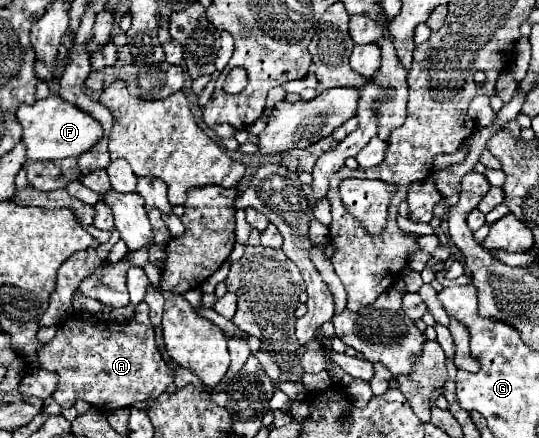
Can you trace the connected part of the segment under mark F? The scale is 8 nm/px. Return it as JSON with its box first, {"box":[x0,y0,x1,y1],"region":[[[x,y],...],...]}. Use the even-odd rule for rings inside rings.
{"box":[16,96,102,160],"region":[[[48,96],[36,100],[32,106],[18,106],[16,118],[22,126],[22,142],[26,146],[26,156],[30,160],[62,160],[68,156],[80,156],[90,150],[102,136],[102,126],[70,102],[60,96]]]}

